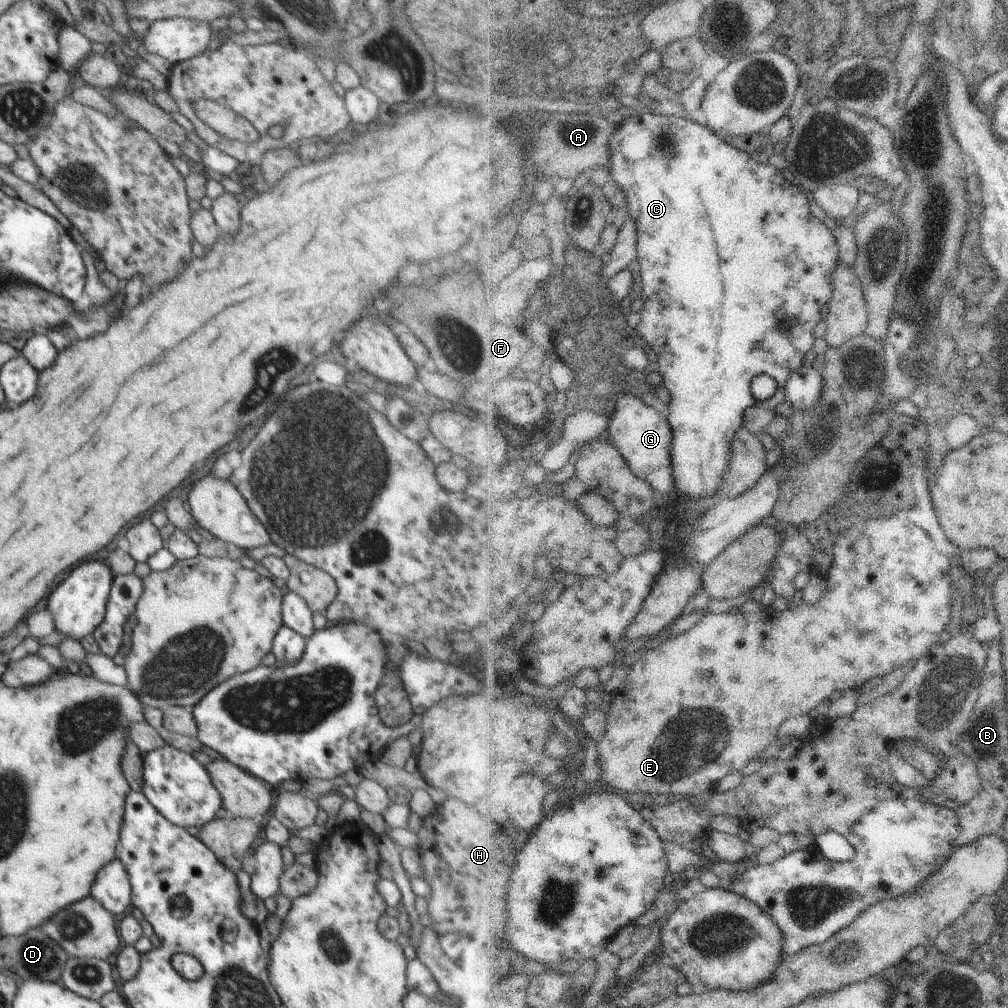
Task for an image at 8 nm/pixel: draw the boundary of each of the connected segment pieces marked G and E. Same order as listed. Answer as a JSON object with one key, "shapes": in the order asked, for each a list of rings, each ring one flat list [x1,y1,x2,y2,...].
{"shapes":[[[624,396,620,402,620,414,616,412,616,418,611,419,609,432,622,454,630,462,631,470,649,482,664,494,675,496,678,491,676,478,674,478,674,462,672,452,675,448,675,431,668,418,662,416,656,408,648,406,644,400,632,396]],[[902,518,864,520,860,524,854,524,840,535,835,548,834,564,830,571,830,588,826,592,826,610,824,610,824,600,820,600,812,608,810,606,796,608,794,605,780,613,772,612,770,620,766,620,766,626,762,620,760,622,748,620,750,616,744,616,744,613,738,611,736,613,729,611,706,614,695,627,670,638,656,649,640,654,635,658,626,680,619,687,613,707,607,716,607,733,599,744,600,764,604,770,603,780,623,795,644,792,650,797,654,797,657,794,672,793,690,796,693,799,701,794,712,792,712,787,718,786,719,782,729,774,744,773,752,761,761,758,762,754,777,741,779,730,787,720,810,714,822,702,835,700,848,691,854,692,858,686,863,686,872,678,884,676,886,672,896,672,896,668,902,668,911,660,923,657,932,646,936,645,942,638,943,630,951,622,950,602,954,602,954,599,950,598,948,570,950,570,950,558,938,552,936,544,928,538,928,532,918,524,914,524,910,520,902,520]]]}

